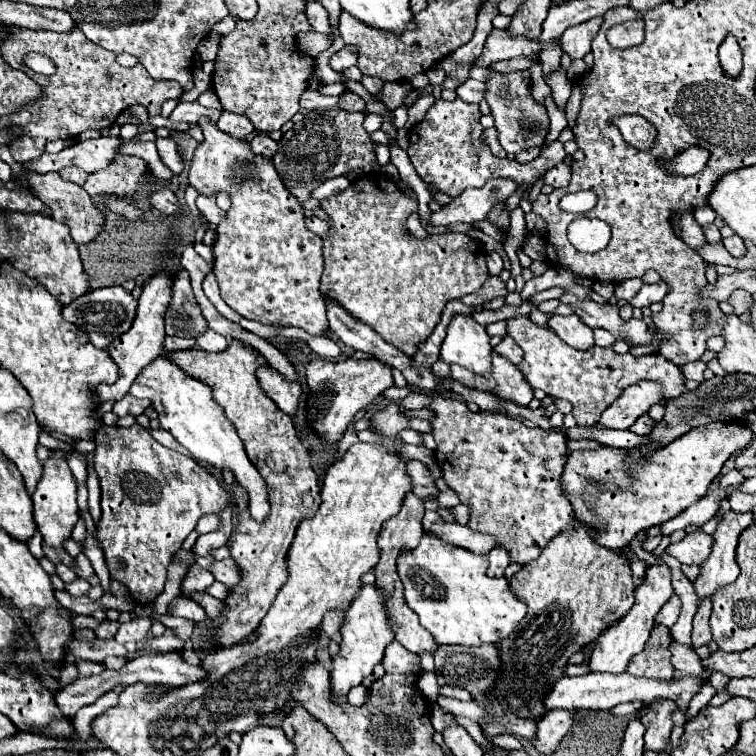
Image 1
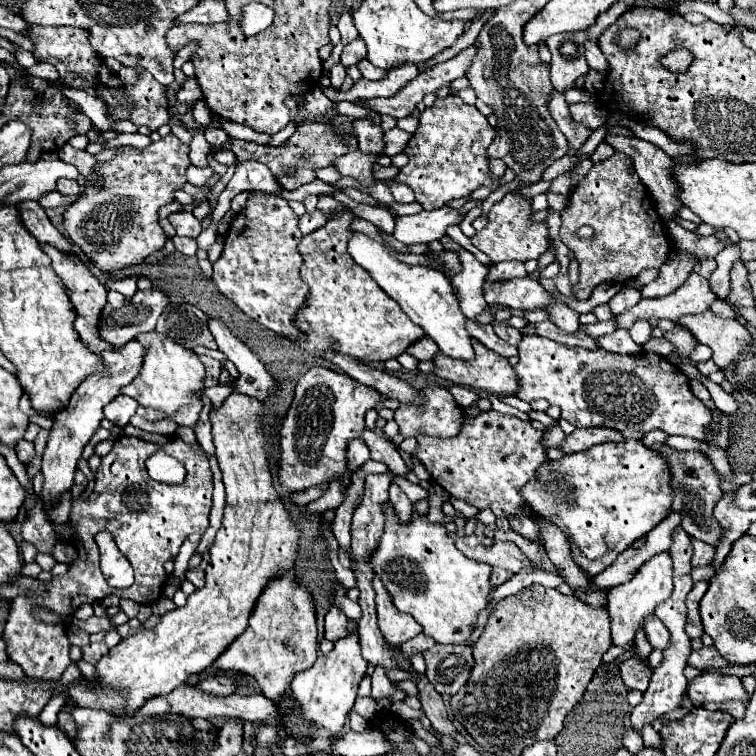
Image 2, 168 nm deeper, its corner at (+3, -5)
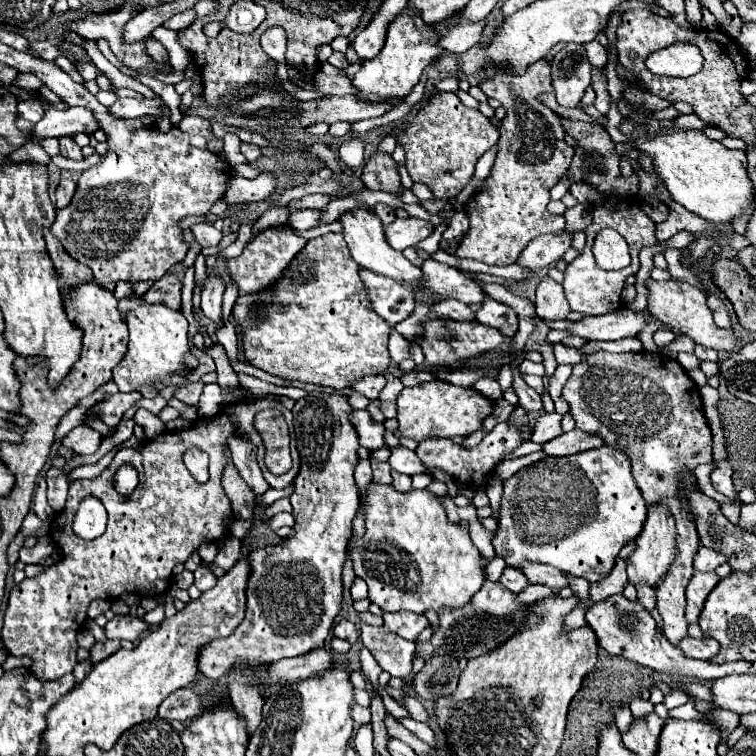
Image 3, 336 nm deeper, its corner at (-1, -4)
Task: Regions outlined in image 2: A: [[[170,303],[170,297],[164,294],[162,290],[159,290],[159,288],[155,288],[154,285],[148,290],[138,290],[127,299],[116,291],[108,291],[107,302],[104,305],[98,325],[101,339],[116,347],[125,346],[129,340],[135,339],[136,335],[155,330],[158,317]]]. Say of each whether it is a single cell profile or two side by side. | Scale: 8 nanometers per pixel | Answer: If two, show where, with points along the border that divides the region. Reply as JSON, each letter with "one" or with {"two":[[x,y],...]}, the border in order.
{"A":"one"}

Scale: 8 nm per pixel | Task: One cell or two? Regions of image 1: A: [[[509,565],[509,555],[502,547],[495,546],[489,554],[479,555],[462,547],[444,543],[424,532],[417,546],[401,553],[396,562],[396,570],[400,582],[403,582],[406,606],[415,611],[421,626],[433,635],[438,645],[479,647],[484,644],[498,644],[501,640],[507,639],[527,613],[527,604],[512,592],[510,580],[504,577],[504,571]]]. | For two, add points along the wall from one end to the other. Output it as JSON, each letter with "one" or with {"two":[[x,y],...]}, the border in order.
{"A":{"two":[[485,555],[487,573],[492,577],[503,577]]}}

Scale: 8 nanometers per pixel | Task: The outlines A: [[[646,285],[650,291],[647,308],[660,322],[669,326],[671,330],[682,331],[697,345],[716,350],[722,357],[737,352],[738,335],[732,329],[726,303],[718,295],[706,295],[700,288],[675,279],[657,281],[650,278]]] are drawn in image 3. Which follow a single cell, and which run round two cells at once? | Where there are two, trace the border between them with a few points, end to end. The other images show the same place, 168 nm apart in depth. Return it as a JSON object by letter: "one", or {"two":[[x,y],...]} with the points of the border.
{"A":{"two":[[707,295],[706,302],[711,310],[713,320],[719,326],[731,326]]}}

